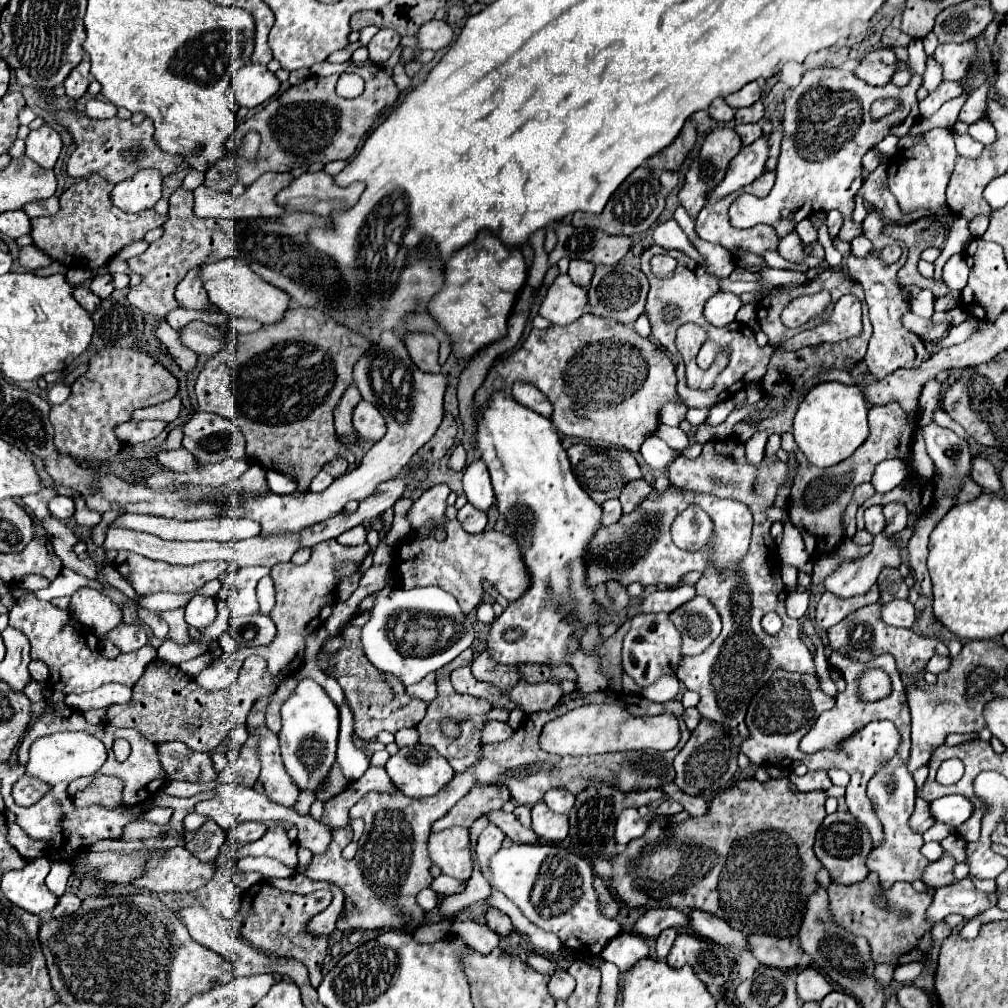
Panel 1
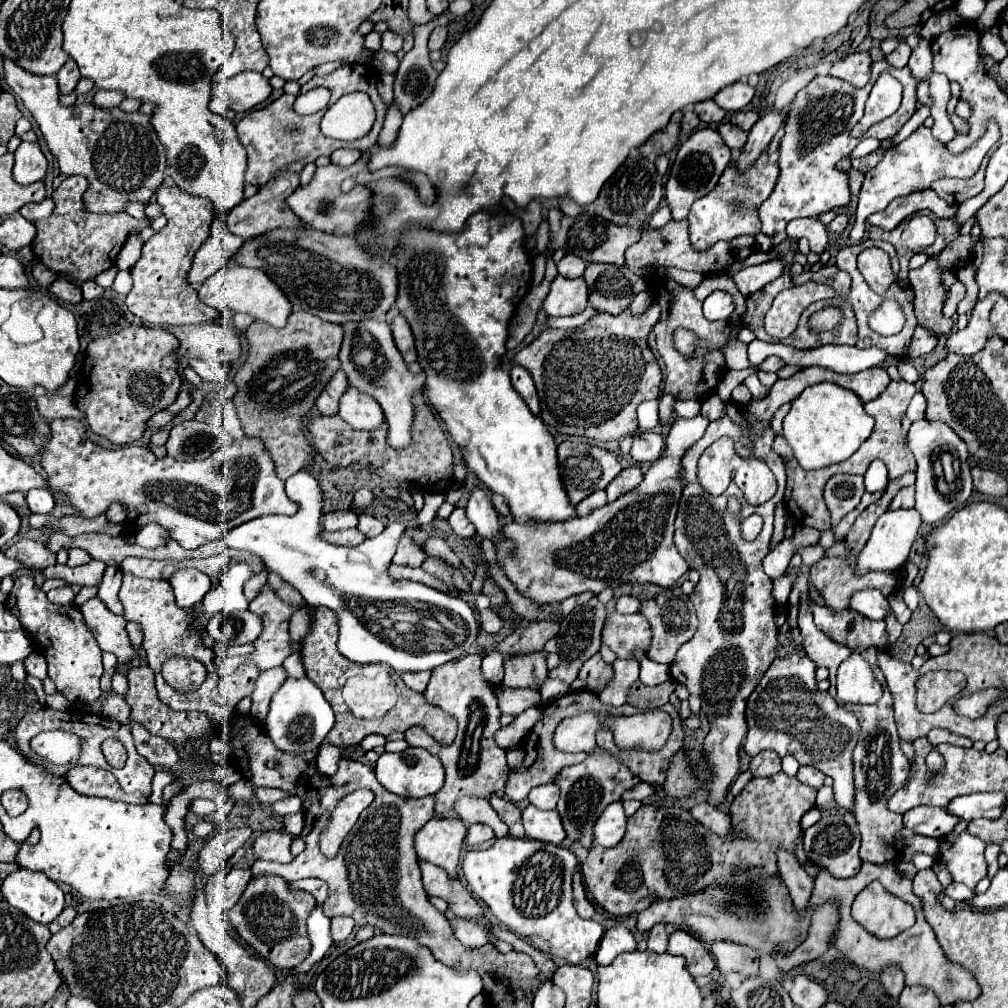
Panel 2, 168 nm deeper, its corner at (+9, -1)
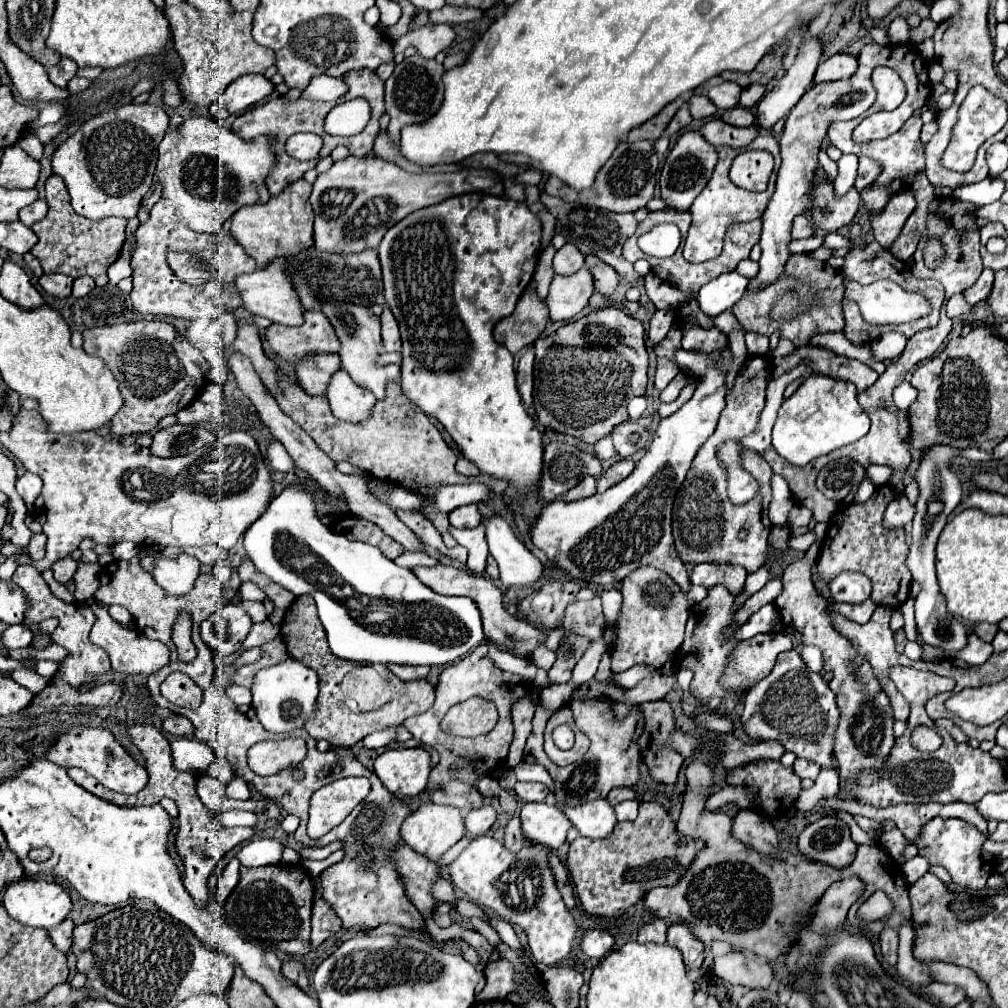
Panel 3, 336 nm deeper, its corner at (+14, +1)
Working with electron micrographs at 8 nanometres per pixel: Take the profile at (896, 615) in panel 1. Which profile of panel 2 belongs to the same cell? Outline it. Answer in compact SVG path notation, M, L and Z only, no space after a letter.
M874 588L854 592L850 596L850 608L864 614L870 620L884 620L884 616L890 612L888 600L882 596L880 590Z

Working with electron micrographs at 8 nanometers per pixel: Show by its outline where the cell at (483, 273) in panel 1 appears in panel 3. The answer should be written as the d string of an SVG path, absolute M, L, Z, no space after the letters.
M471 192L471 194L453 196L441 204L421 208L421 210L409 214L409 218L403 218L401 222L397 222L393 228L387 230L387 234L383 236L383 240L377 248L381 268L383 268L385 300L387 300L387 306L391 308L393 316L397 318L399 328L401 328L401 340L403 340L403 348L401 348L401 356L403 356L401 388L403 388L405 396L409 400L413 400L427 416L433 416L435 420L439 420L443 424L443 428L451 434L451 438L459 446L463 458L473 462L483 474L489 474L495 480L509 482L511 486L515 486L515 490L519 494L529 494L533 490L539 490L541 464L543 464L543 438L541 438L541 432L535 428L533 418L525 412L521 396L517 392L513 356L509 354L507 348L503 348L501 344L495 342L493 328L501 318L509 316L515 310L519 296L529 286L533 272L535 272L537 256L539 256L539 238L541 238L541 222L531 214L531 210L523 202L515 202L515 200L507 200L507 198L499 198L499 196L491 196L491 194L483 194L483 192Z

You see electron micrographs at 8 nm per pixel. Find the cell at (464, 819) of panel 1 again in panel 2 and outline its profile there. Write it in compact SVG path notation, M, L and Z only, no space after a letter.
M470 654L460 660L446 662L432 670L430 684L424 692L424 698L428 702L434 702L444 712L456 718L458 722L458 734L450 746L438 744L424 728L410 728L406 730L406 740L412 746L422 746L428 752L436 754L446 770L444 786L434 794L436 798L436 816L446 816L454 808L454 802L460 796L480 796L488 798L492 792L498 792L508 776L506 766L506 750L500 748L494 740L494 734L502 728L500 726L500 708L494 694L492 684L484 678L480 664L482 654Z

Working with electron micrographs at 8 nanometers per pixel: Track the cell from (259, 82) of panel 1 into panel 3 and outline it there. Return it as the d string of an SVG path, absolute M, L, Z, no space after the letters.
M246 74L237 78L233 84L229 84L229 88L225 88L225 92L221 94L221 100L223 100L223 106L231 114L235 114L269 96L273 88L275 86L271 84L271 80L267 80L264 75Z

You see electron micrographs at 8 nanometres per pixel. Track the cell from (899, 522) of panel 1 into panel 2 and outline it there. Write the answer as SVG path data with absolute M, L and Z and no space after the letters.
M914 486L902 488L902 490L894 496L890 508L914 508Z

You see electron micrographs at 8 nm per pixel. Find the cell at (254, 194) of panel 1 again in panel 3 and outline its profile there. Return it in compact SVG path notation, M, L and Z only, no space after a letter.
M303 178L289 184L285 192L271 196L267 204L253 204L239 208L231 218L231 236L243 246L249 256L255 258L257 266L269 264L273 258L297 254L313 244L313 210L307 202L311 194L311 184Z

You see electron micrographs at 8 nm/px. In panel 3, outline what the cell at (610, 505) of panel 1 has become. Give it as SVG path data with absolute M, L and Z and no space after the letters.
M585 476L585 478L577 484L577 488L569 490L565 496L561 496L561 500L565 500L565 502L583 500L583 498L593 496L595 492L597 492L597 480L595 480L595 478L591 478L591 476Z

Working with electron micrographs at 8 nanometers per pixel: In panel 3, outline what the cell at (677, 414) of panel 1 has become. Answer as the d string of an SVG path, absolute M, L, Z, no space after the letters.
M641 396L641 398L633 398L633 400L629 402L629 420L635 422L637 418L641 418L641 414L645 412L645 408L647 408L647 400L645 400L645 396Z

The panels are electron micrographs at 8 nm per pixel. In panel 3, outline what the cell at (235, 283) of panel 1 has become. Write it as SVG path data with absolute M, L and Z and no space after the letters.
M271 262L265 268L257 268L255 272L249 272L249 274L239 274L235 278L235 286L239 290L243 306L251 314L259 314L259 316L269 318L271 322L277 322L283 326L301 326L303 324L301 302L299 302L297 292L293 290L293 286L287 280L283 266L279 262Z

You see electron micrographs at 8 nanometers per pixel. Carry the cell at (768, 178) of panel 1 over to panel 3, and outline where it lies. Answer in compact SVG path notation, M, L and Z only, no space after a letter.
M769 134L769 136L757 136L753 140L753 144L745 146L743 150L733 150L729 146L721 146L719 148L719 162L717 162L717 168L709 180L709 184L705 186L705 190L695 198L693 206L689 208L691 216L693 216L693 222L691 222L691 228L687 232L687 238L685 238L685 248L683 248L683 256L685 260L689 262L705 262L705 260L711 260L711 258L717 258L721 254L721 244L723 244L723 236L725 236L725 230L735 224L735 222L751 222L751 220L757 220L761 218L773 190L775 190L775 174L771 174L771 180L769 180L769 186L764 192L747 192L747 190L741 190L739 186L731 184L729 180L729 168L731 168L731 162L735 156L739 156L741 152L745 150L765 150L769 154L773 154L775 158L775 172L781 164L781 156L779 156L779 144L777 140Z

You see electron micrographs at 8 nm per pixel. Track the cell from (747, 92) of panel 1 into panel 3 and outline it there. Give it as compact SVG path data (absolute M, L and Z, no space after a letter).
M721 82L717 86L713 86L707 96L711 98L711 102L717 106L717 108L723 108L723 110L729 110L729 108L735 108L739 104L739 96L741 96L741 86L735 84L735 82Z

